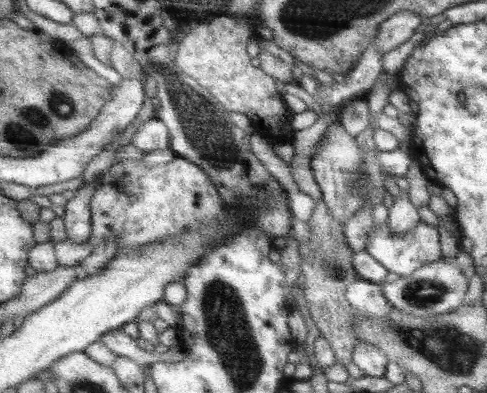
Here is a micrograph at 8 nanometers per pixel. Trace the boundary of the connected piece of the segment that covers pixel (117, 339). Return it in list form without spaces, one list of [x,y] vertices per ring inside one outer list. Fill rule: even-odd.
[[[123,328],[109,331],[109,333],[101,337],[101,340],[118,356],[131,358],[142,366],[145,364],[154,365],[157,362],[169,363],[174,358],[179,360],[179,357],[186,357],[186,352],[180,350],[177,353],[172,348],[164,353],[145,351],[145,349],[141,349],[141,346],[139,347],[135,338],[131,337]]]

